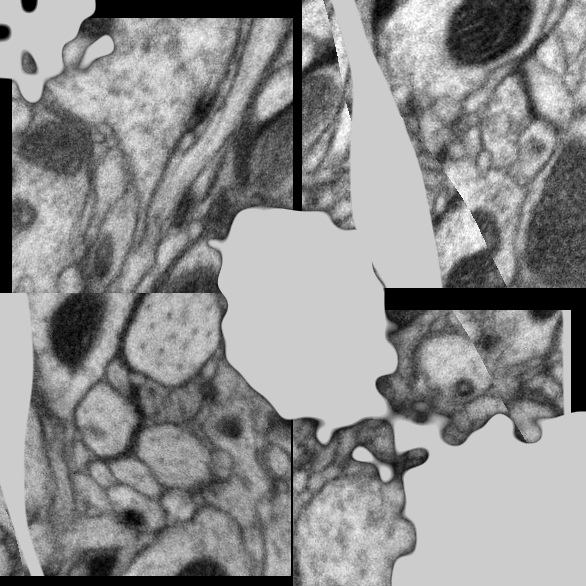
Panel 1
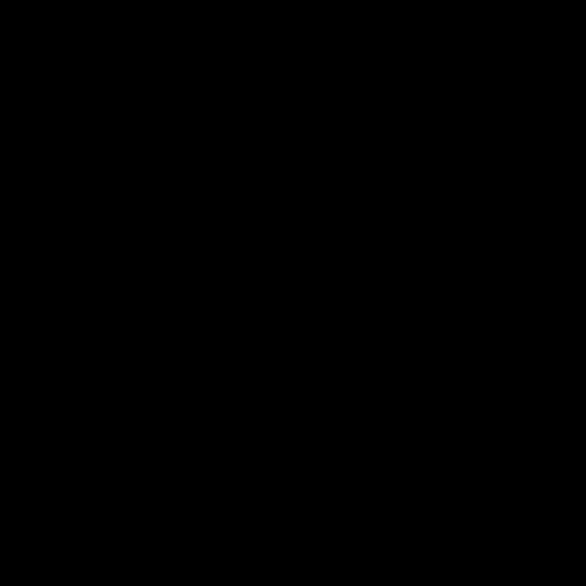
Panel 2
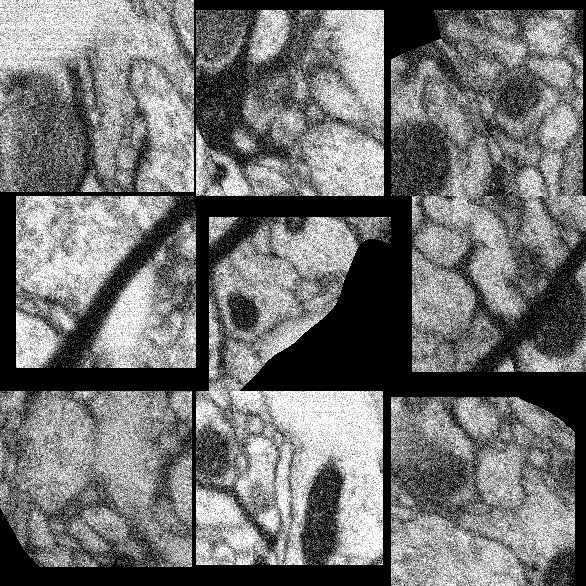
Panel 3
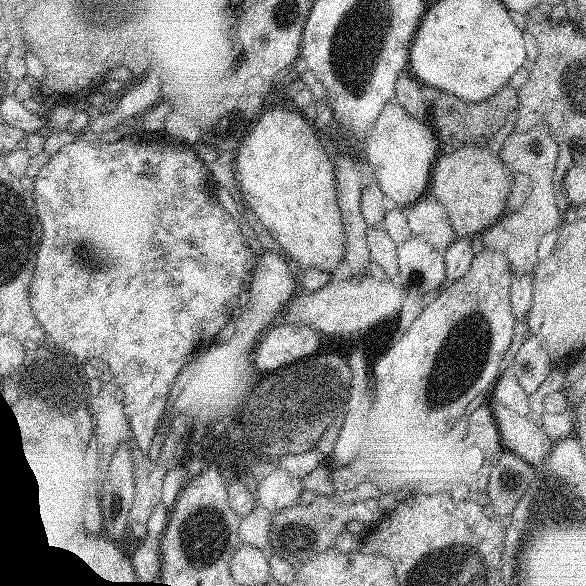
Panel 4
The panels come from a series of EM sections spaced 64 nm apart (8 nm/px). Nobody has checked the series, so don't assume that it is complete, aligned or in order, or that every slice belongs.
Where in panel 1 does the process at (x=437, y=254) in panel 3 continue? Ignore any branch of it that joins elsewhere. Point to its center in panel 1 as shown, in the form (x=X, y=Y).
(x=132, y=472)

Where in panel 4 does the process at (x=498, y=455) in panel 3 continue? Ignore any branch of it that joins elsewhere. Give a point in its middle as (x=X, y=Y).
(x=7, y=352)

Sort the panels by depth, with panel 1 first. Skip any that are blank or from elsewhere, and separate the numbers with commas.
1, 4, 3

